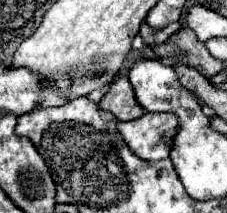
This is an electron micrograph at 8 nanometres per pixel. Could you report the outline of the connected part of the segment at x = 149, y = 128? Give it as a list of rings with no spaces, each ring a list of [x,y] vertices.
[[[146,112],[132,122],[118,122],[118,132],[138,158],[150,162],[168,158],[176,126],[174,114]]]

